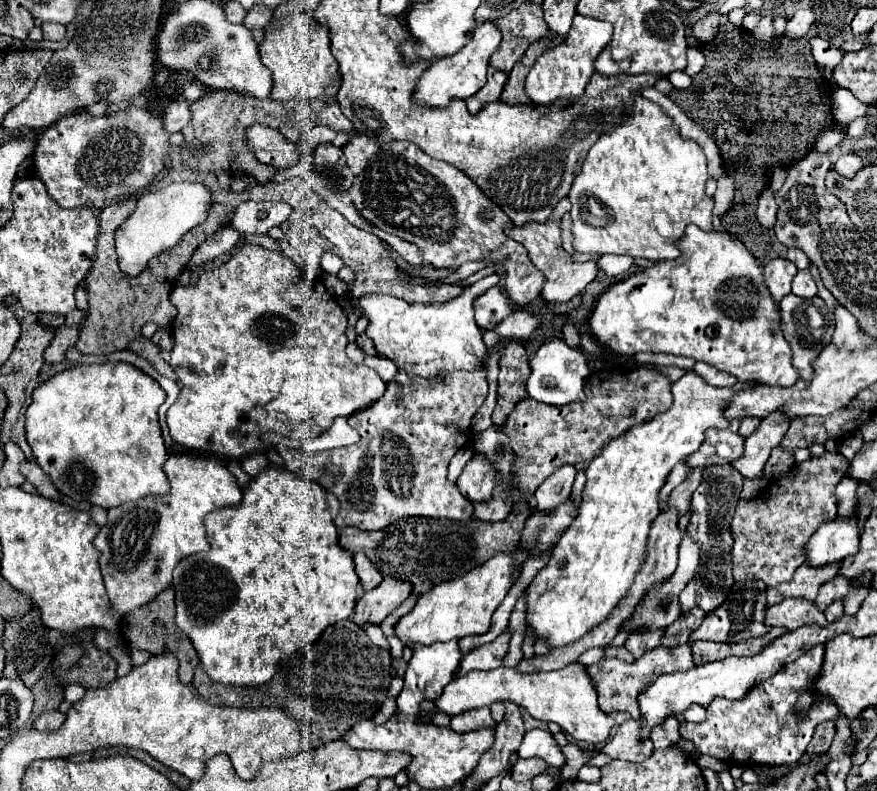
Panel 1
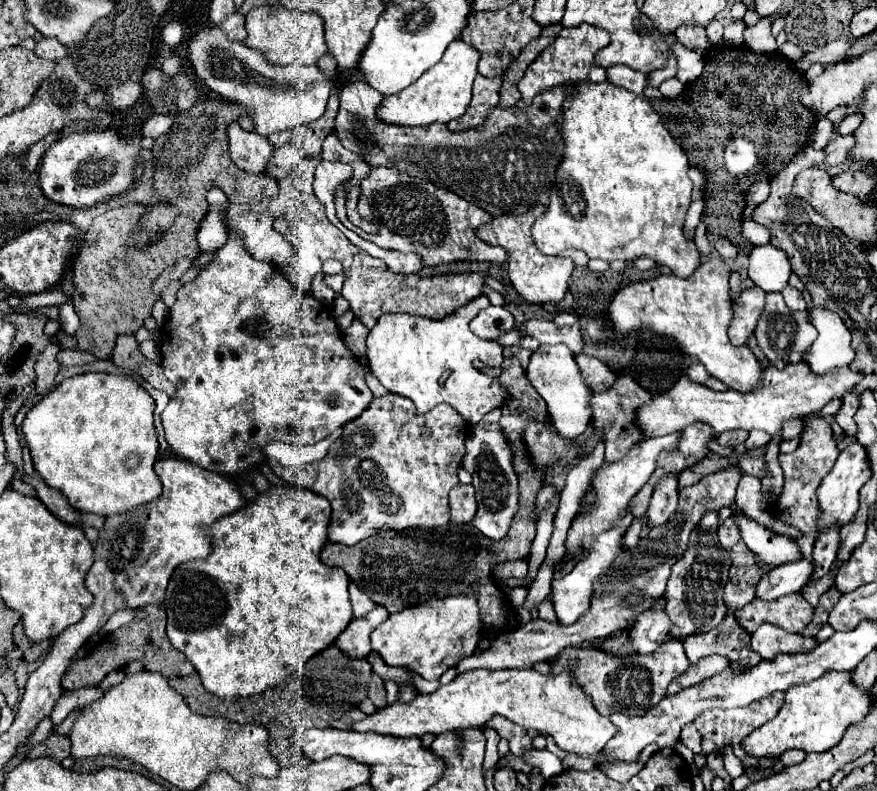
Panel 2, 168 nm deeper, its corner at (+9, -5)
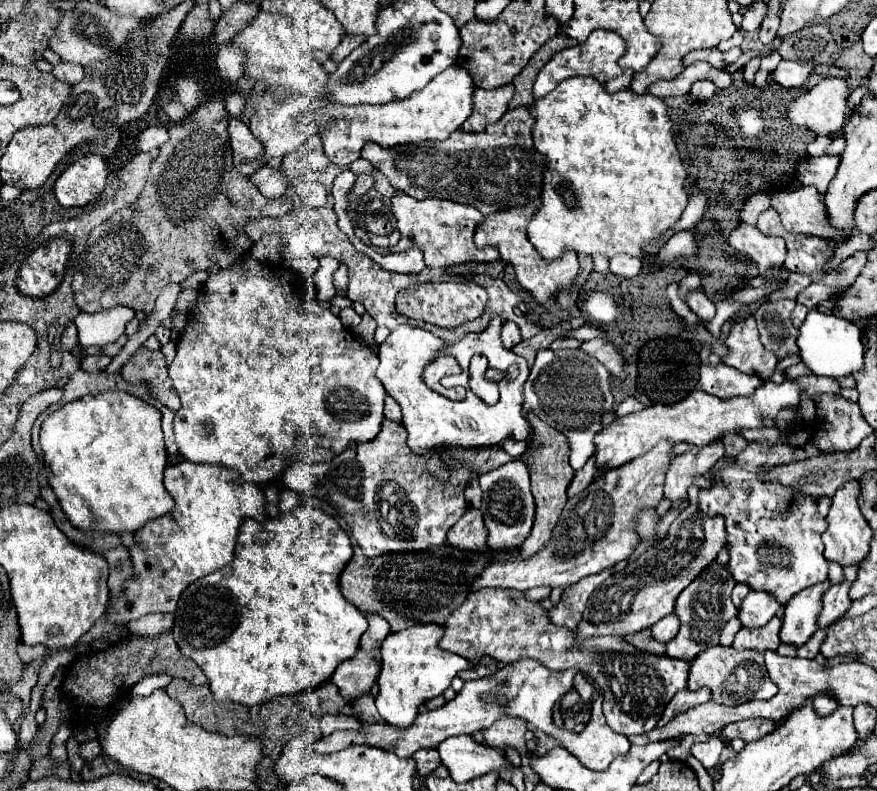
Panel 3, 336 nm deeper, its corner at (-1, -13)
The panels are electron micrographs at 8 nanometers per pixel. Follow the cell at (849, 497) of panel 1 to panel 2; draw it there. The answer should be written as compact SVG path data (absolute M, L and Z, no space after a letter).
M830 529L824 535L818 535L818 539L814 543L814 553L812 553L812 561L816 563L816 567L810 575L810 581L818 581L830 571L830 565L834 563L836 553L838 553L838 543L840 543L838 533L840 531Z

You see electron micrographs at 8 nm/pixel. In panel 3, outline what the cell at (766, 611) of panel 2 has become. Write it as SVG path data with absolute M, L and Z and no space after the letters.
M774 617L770 623L762 627L742 627L736 633L734 649L756 649L764 653L766 649L778 649L780 645L780 629L782 629L782 617Z

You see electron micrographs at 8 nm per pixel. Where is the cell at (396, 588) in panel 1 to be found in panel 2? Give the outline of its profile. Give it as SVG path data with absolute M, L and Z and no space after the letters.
M376 605L374 611L368 613L368 617L364 619L354 619L342 633L340 637L334 641L336 647L340 647L340 651L344 651L344 655L348 655L350 659L366 659L370 649L370 633L384 623L384 619L388 619L388 611L382 605Z

